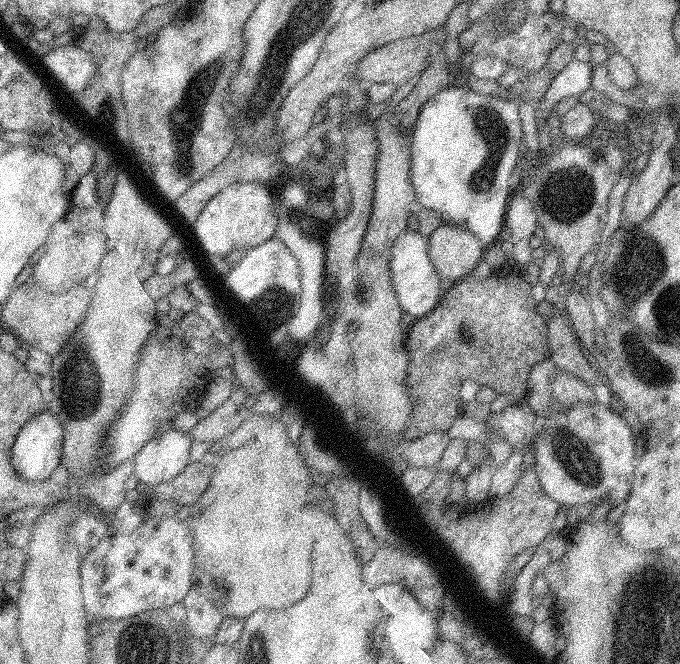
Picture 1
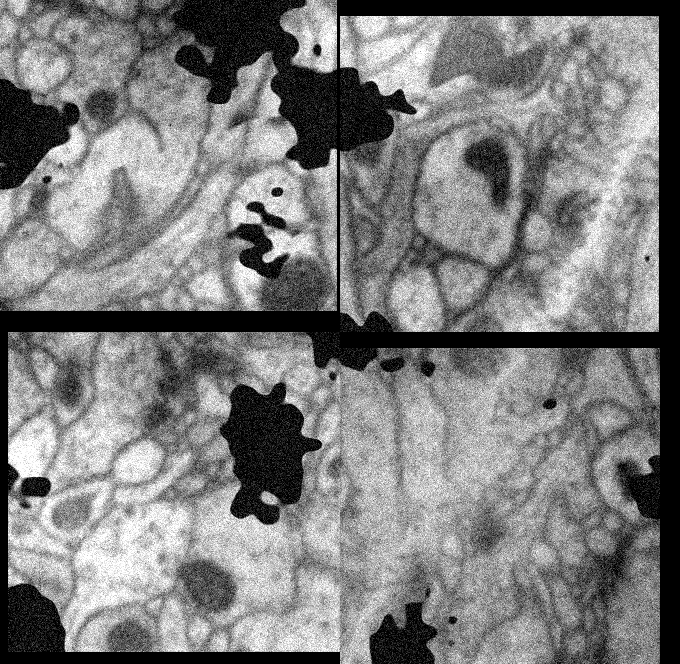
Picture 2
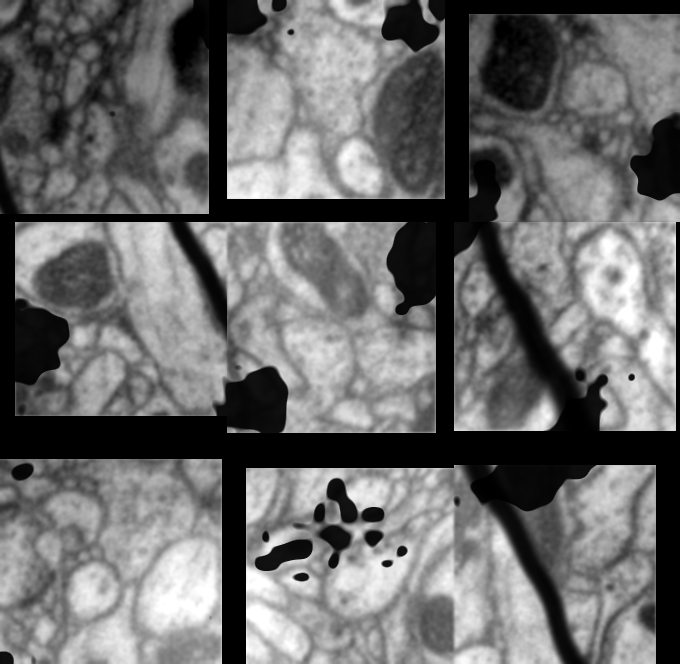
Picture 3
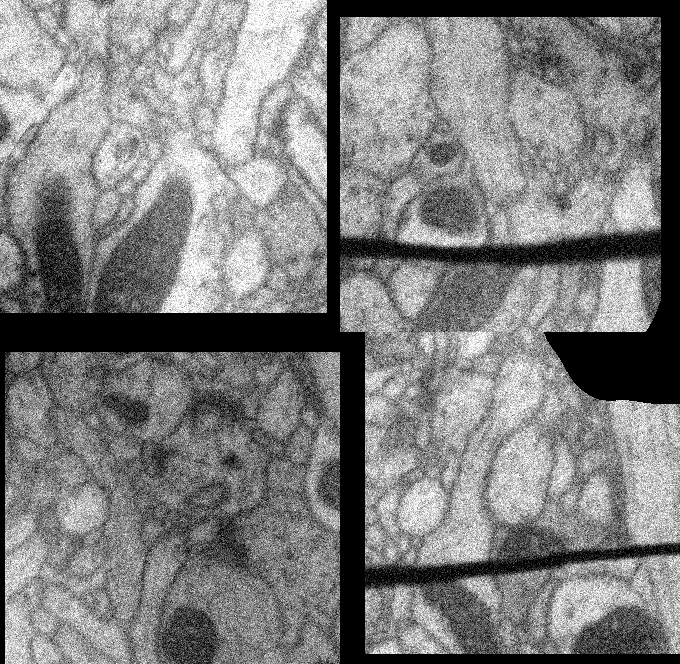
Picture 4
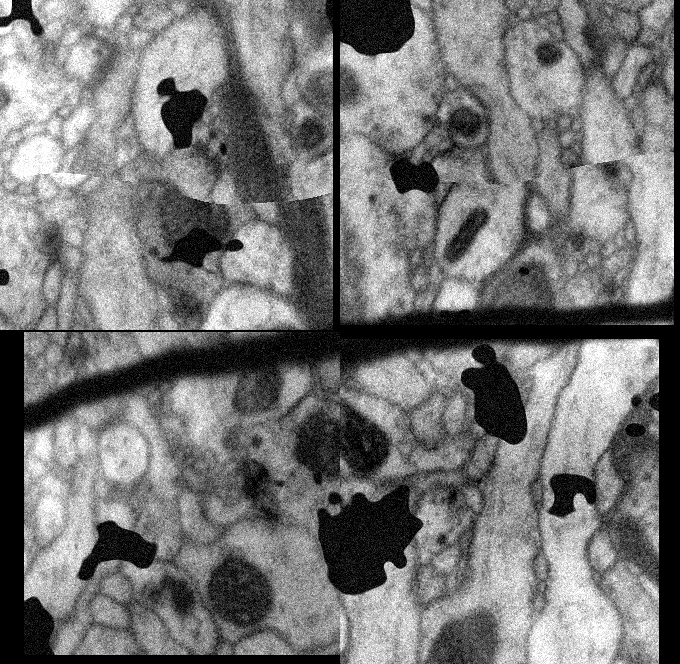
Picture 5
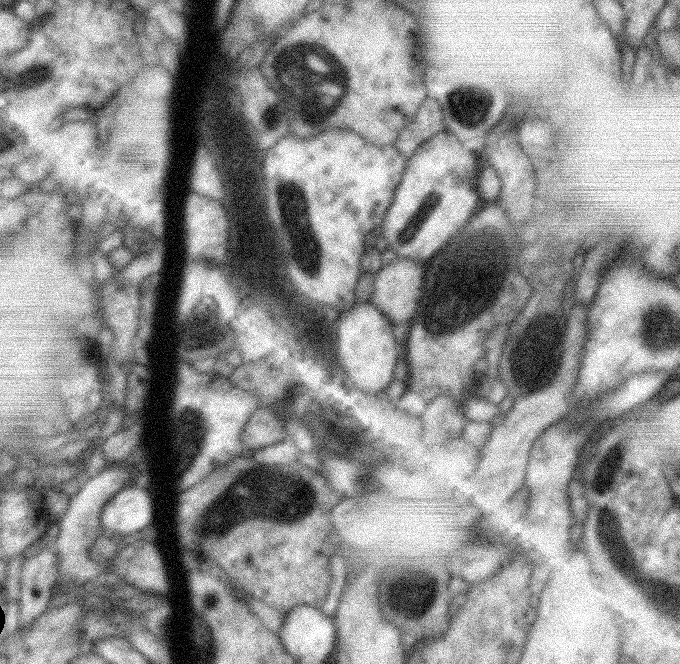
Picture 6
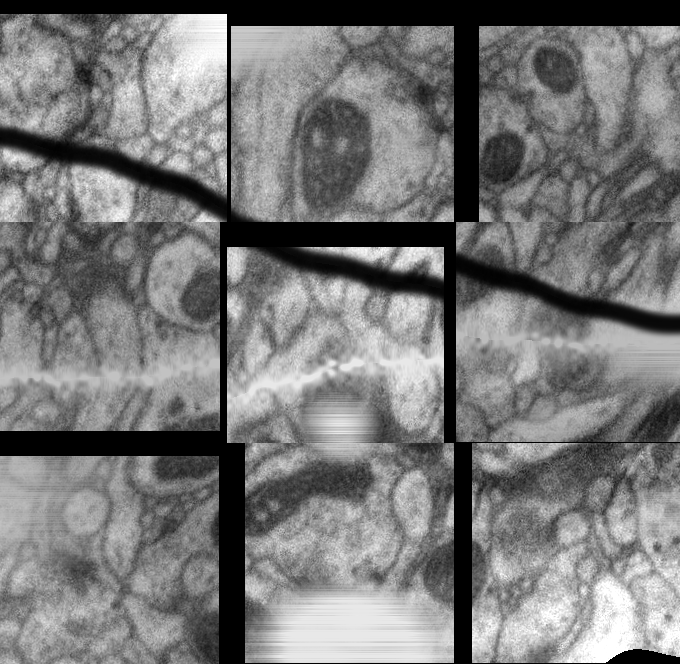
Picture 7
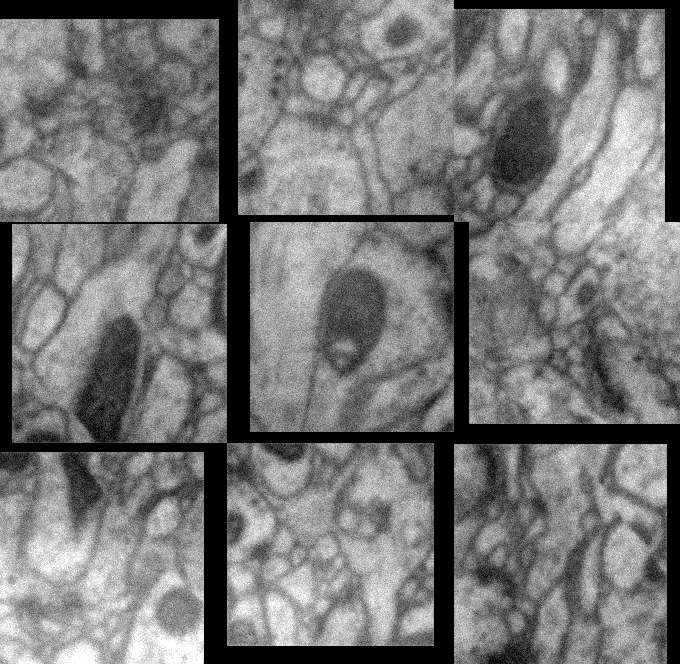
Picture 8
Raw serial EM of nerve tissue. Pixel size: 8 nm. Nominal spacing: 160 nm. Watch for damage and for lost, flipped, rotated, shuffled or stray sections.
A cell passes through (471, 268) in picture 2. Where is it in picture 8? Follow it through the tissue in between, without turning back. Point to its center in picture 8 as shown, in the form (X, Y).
(191, 308)

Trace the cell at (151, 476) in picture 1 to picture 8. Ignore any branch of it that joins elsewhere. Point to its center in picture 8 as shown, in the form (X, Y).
(324, 78)

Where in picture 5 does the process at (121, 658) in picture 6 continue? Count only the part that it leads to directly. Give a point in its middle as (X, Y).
(106, 611)

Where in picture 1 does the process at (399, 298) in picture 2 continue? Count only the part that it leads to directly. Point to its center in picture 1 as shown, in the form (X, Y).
(413, 273)

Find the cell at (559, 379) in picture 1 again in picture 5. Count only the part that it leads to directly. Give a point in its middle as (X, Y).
(609, 483)

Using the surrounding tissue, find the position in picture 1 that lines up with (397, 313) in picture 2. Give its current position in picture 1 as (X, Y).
(380, 294)

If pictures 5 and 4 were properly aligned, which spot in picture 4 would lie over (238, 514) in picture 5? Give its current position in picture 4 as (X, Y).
(193, 572)

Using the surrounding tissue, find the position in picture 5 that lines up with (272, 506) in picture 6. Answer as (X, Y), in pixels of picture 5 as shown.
(332, 460)

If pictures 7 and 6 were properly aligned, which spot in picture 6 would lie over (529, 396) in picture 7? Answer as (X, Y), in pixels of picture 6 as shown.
(480, 414)

